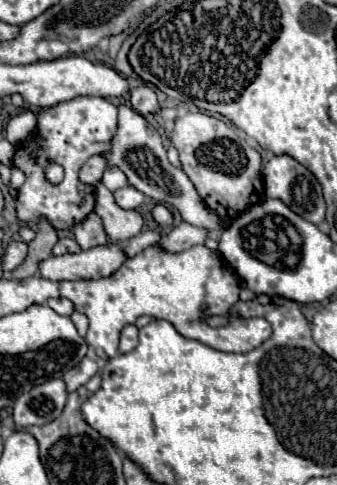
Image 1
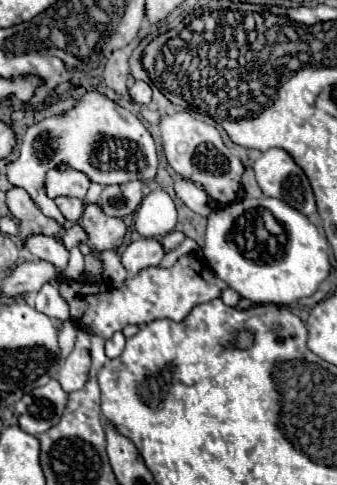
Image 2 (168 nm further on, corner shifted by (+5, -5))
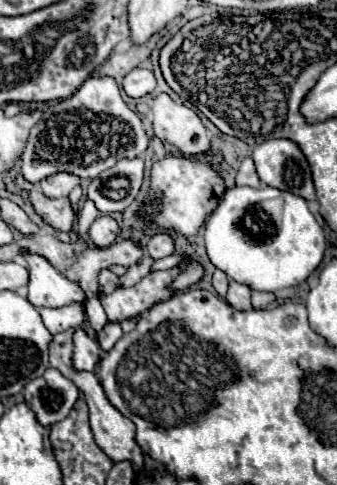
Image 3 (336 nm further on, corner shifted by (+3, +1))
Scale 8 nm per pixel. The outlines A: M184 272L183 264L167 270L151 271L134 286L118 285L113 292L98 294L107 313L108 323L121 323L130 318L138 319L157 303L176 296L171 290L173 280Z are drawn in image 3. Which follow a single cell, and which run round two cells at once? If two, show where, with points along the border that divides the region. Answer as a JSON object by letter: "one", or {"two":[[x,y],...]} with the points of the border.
{"A":"one"}

